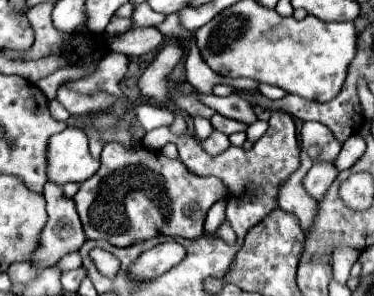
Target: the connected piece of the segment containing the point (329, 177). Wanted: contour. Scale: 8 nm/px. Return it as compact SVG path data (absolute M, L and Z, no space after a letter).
M311 145L307 155L313 159L313 167L309 169L307 177L303 179L303 185L307 189L307 193L315 199L315 201L321 201L321 197L325 195L325 191L329 189L329 185L337 179L339 171L337 167L333 165L333 161L319 161L321 153L321 147L319 145Z

